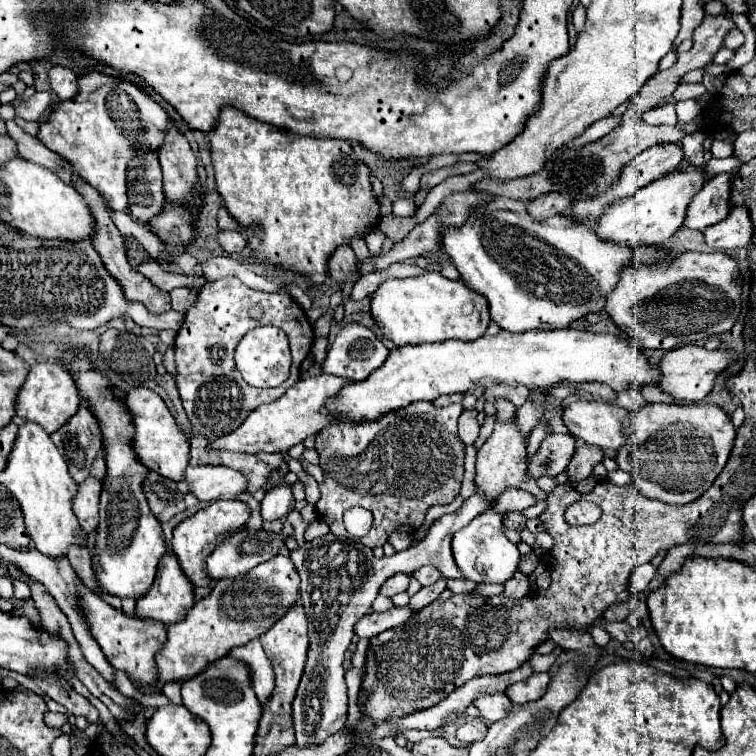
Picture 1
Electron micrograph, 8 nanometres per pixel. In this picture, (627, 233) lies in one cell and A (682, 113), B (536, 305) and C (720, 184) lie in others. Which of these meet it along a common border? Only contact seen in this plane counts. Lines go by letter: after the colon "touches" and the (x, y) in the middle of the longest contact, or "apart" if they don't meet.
A: apart
B: touches (622, 244)
C: touches (690, 201)

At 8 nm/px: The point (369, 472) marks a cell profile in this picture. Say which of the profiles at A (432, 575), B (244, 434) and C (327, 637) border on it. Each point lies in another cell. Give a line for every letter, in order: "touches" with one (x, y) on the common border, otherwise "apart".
A: apart
B: touches (324, 427)
C: touches (339, 536)

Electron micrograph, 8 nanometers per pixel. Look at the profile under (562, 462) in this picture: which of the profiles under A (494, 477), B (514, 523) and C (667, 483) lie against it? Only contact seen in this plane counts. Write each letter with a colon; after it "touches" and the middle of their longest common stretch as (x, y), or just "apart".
A: touches (526, 470)
B: apart
C: apart

